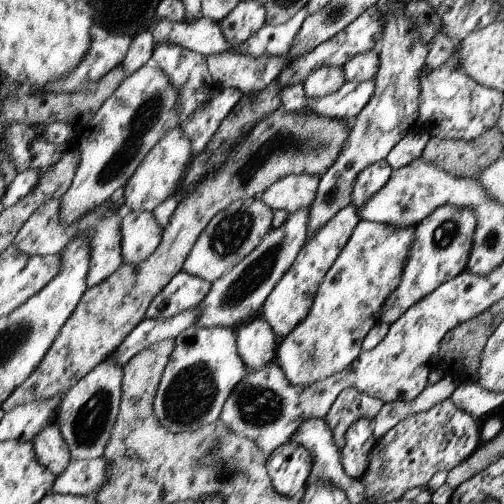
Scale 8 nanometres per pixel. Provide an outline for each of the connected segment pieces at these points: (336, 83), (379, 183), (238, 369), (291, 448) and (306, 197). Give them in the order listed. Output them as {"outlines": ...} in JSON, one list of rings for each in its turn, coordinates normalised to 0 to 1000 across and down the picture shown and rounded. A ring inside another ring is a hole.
{"outlines":[[[[645,129],[629,139],[619,139],[599,167],[609,194],[643,192],[669,183],[688,161],[681,131]]],[[[764,315],[722,337],[708,351],[700,375],[698,405],[710,417],[718,415],[774,355],[778,333]]],[[[379,649],[365,655],[345,679],[345,696],[335,708],[335,724],[327,730],[317,768],[312,772],[308,819],[312,833],[335,857],[389,855],[395,847],[417,843],[437,831],[438,812],[454,792],[456,778],[478,760],[494,734],[480,720],[470,698],[468,653],[460,649]]],[[[583,873],[534,903],[532,937],[558,984],[593,986],[619,927],[617,903]]],[[[573,347],[538,367],[516,395],[536,415],[558,415],[575,425],[593,415],[617,411],[635,363],[637,349],[631,347]]]]}

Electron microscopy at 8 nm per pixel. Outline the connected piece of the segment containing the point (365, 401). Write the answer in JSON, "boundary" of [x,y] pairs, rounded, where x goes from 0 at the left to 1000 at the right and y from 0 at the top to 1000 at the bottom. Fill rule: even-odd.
{"boundary":[[[688,772],[669,784],[645,833],[675,893],[683,887],[683,861],[696,839],[716,827],[740,833],[752,821],[760,802],[762,798],[752,792],[710,780],[704,772]]]}

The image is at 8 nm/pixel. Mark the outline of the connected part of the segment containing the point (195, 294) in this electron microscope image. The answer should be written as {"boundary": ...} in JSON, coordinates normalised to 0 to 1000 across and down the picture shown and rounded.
{"boundary":[[[361,536],[296,605],[288,633],[337,633],[357,619],[387,611],[411,591],[419,571],[415,558]]]}

